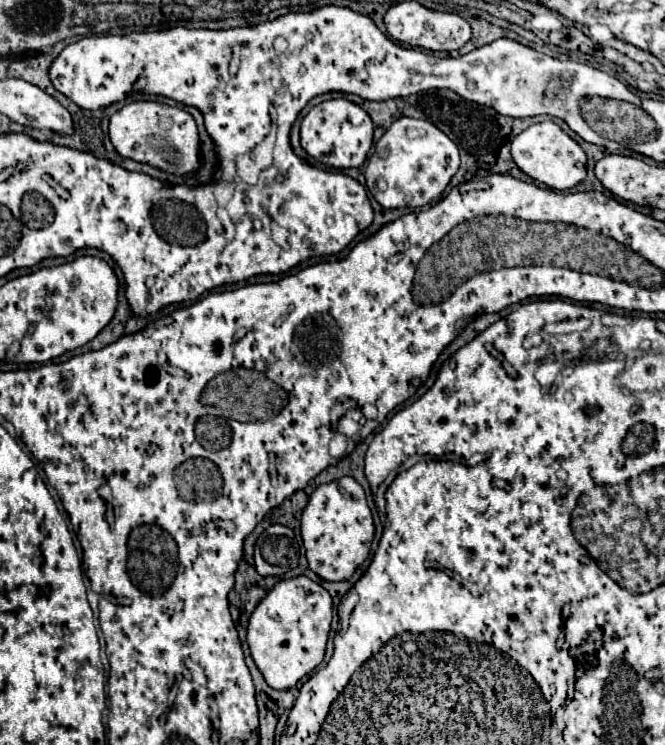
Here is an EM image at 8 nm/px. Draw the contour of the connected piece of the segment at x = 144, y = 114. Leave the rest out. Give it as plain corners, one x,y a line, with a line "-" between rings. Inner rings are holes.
132,101
110,117
108,135
114,139
114,149
128,159
150,163
162,171
184,175
200,167
200,143
194,117
180,109
158,101

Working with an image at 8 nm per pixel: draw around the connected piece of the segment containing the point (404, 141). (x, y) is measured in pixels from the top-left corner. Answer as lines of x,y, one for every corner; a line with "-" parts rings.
400,117
378,139
364,177
372,197
382,207
422,207
442,195
458,167
458,147
436,125
422,119

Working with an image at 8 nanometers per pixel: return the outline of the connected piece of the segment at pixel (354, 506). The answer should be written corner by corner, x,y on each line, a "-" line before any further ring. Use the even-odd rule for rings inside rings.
340,477
316,487
304,507
300,529
310,569
324,581
350,579
356,567
368,557
370,543
374,539
374,519
362,485
354,477

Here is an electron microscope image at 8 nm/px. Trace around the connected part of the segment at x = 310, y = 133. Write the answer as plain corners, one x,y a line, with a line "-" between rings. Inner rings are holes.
343,98
318,103
300,127
300,143
310,157
328,167
360,167
372,147
370,115
361,106

